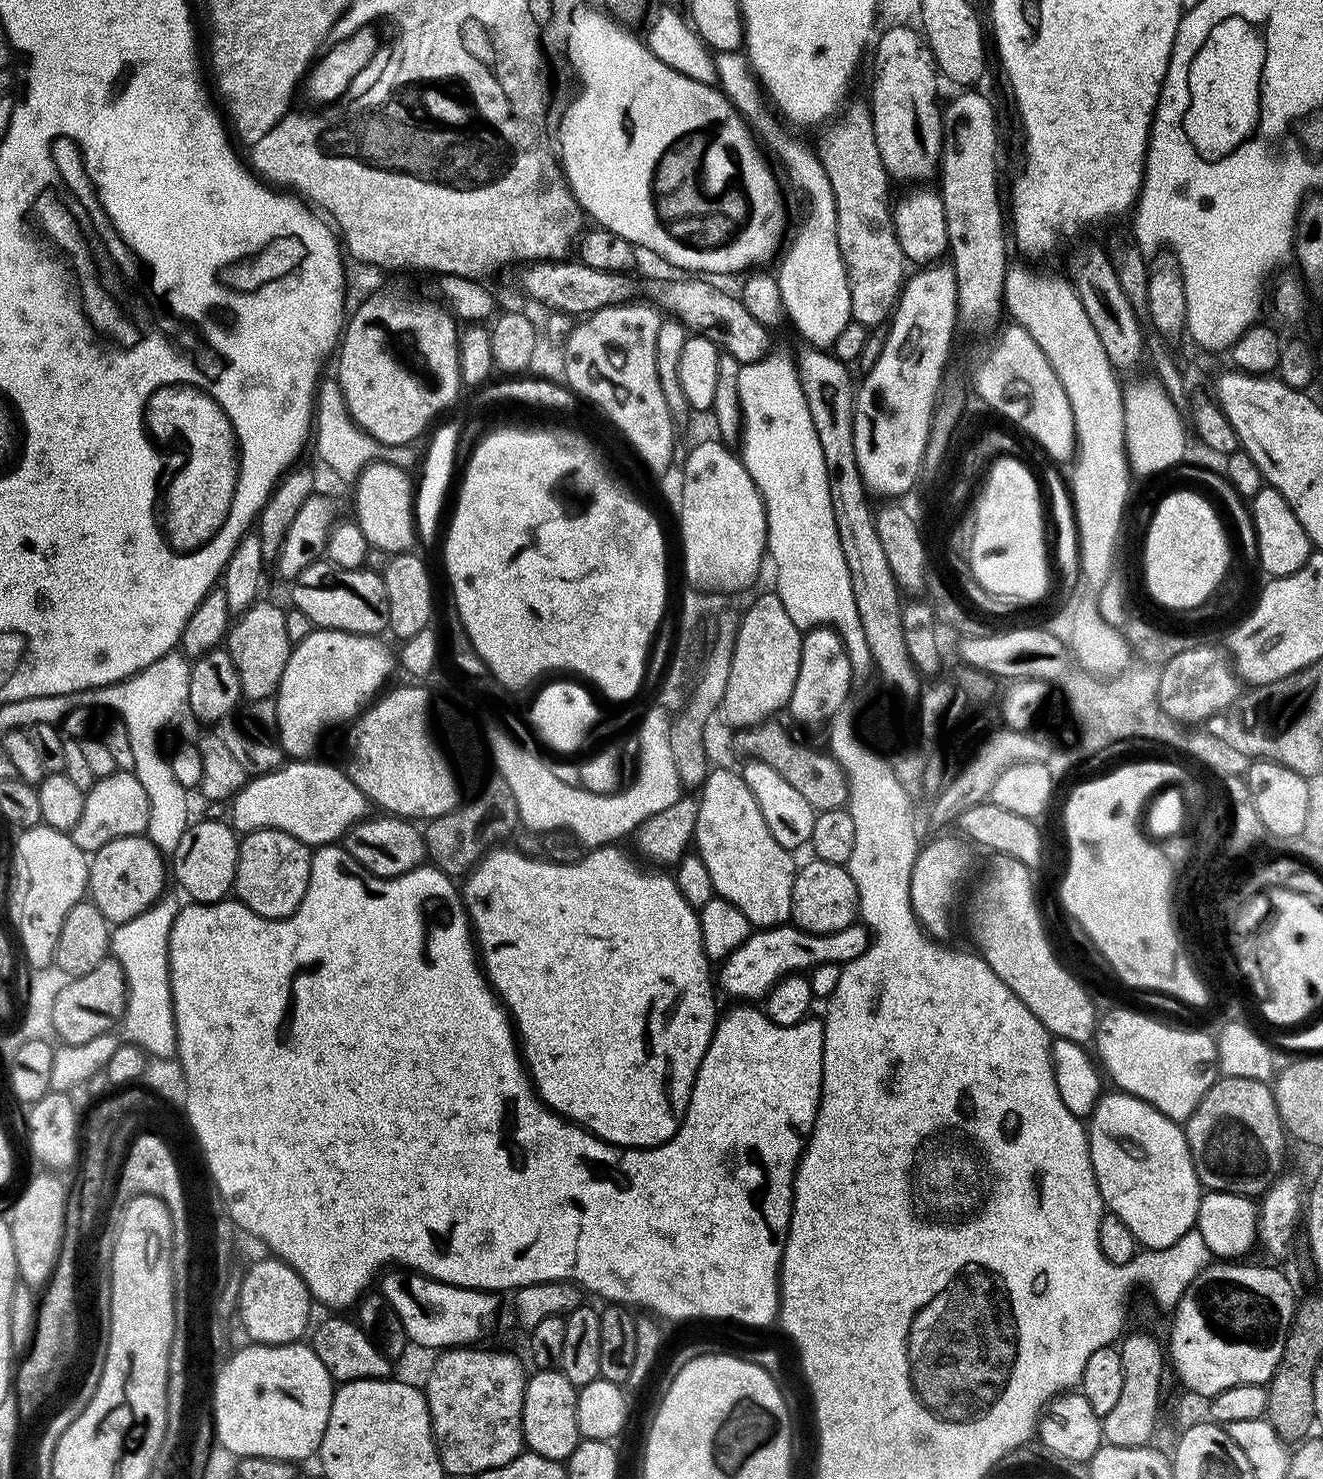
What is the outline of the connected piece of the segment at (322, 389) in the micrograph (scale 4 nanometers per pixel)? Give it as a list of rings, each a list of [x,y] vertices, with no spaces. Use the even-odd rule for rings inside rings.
[[[335,378],[321,379],[316,390],[316,403],[314,405],[314,444],[320,460],[340,480],[354,482],[362,474],[362,470],[378,460],[384,460],[402,469],[408,464],[417,463],[418,456],[408,446],[388,446],[378,443],[370,434],[366,434],[354,422],[348,413],[344,395],[340,389],[340,381]]]

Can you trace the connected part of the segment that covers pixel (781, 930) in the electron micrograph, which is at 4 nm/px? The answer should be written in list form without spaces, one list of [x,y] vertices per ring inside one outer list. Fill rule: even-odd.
[[[857,922],[830,934],[814,934],[791,923],[775,928],[762,928],[753,931],[751,936],[734,950],[719,965],[718,984],[724,987],[728,996],[737,996],[740,1002],[756,1002],[767,997],[768,992],[785,976],[804,974],[822,963],[836,963],[841,966],[858,958],[868,948],[870,932],[863,923]]]

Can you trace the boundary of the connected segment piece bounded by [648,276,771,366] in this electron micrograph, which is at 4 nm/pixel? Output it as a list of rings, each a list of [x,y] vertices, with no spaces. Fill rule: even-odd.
[[[694,276],[692,280],[668,280],[666,282],[654,282],[648,292],[649,299],[661,310],[675,319],[682,321],[685,328],[692,332],[712,333],[717,330],[714,338],[717,345],[726,351],[743,366],[756,364],[765,359],[770,348],[769,329],[760,324],[756,318],[745,308],[745,304],[737,295],[732,295],[716,285],[706,281],[709,279]]]

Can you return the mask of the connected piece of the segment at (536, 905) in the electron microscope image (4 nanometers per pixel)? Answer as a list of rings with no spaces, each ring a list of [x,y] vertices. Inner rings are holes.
[[[508,846],[493,847],[477,862],[475,868],[467,876],[463,877],[462,899],[464,902],[464,911],[468,914],[468,923],[472,925],[474,943],[478,949],[478,959],[484,969],[485,976],[488,977],[488,983],[491,984],[493,992],[500,997],[501,1004],[508,1009],[508,1014],[512,1017],[514,1031],[518,1037],[518,1048],[522,1053],[522,1059],[528,1069],[528,1074],[536,1095],[540,1097],[540,1101],[547,1108],[552,1109],[553,1112],[564,1117],[565,1120],[571,1120],[572,1123],[579,1124],[582,1128],[587,1128],[593,1136],[596,1136],[599,1140],[604,1140],[608,1144],[614,1144],[617,1148],[659,1148],[661,1144],[665,1144],[670,1138],[674,1138],[674,1134],[680,1129],[680,1122],[684,1119],[684,1112],[688,1108],[692,1087],[696,1081],[698,1066],[710,1046],[710,1038],[714,1034],[718,1019],[716,996],[712,993],[712,984],[714,988],[714,972],[713,969],[712,972],[708,969],[710,967],[710,961],[702,946],[702,930],[700,929],[700,918],[697,909],[691,908],[686,902],[686,898],[682,898],[682,890],[678,890],[675,875],[668,873],[667,876],[664,873],[667,871],[664,870],[656,870],[660,872],[647,872],[646,869],[639,868],[636,865],[635,858],[630,853],[623,852],[620,846],[594,848],[587,853],[588,857],[585,860],[583,858],[577,858],[571,862],[557,862],[549,858],[535,860],[534,857],[527,856],[526,853],[519,852],[516,848],[504,847]]]

